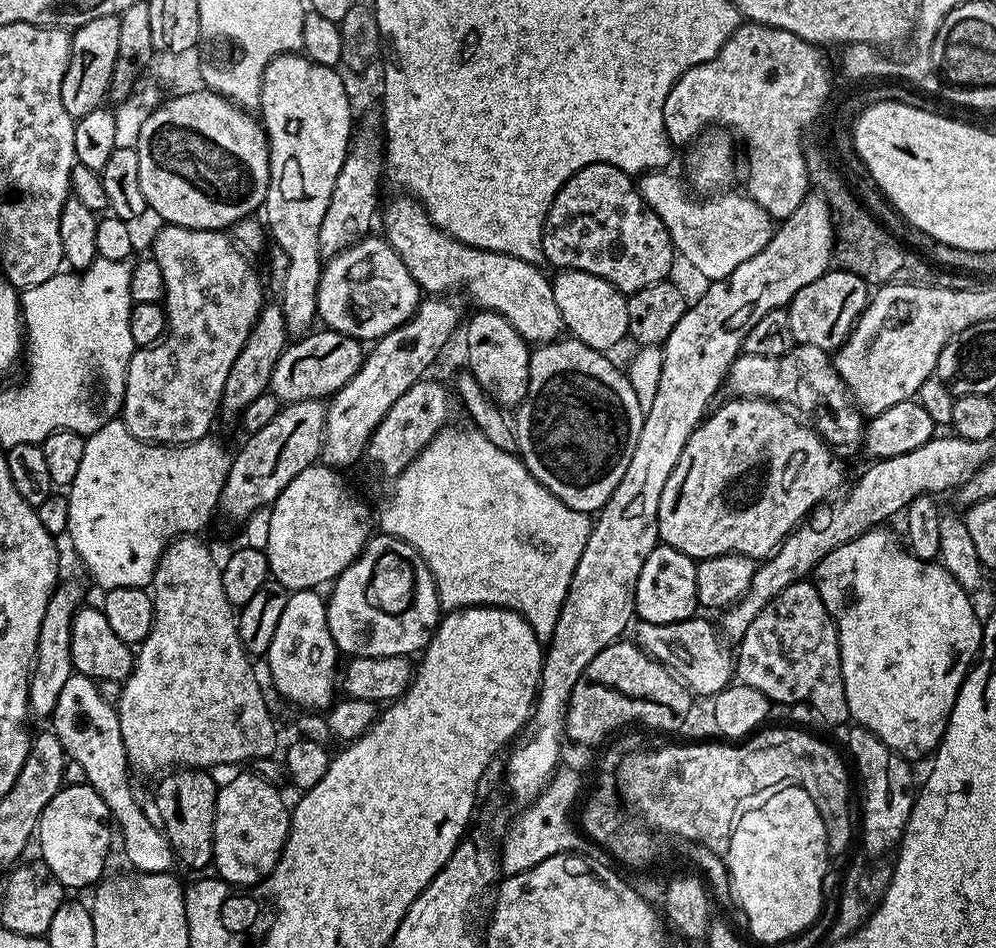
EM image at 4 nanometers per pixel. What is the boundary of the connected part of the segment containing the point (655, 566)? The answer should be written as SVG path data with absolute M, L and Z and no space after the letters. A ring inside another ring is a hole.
M657 546L644 560L642 570L638 574L636 587L635 615L640 620L655 624L669 624L693 619L697 615L696 602L696 566L686 554L667 546Z

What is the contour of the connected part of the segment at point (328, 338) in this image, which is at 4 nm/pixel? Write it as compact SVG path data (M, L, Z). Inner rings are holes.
M331 330L309 331L293 339L274 366L270 391L284 404L297 404L303 400L324 400L336 395L362 366L366 348L353 336Z

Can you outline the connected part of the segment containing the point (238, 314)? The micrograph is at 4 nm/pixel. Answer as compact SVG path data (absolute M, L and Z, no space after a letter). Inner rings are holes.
M164 224L161 232L157 234L156 241L152 244L151 259L158 262L158 270L162 270L162 282L164 283L164 298L162 307L168 327L166 335L159 344L151 344L149 348L137 348L130 358L130 366L126 374L126 386L124 387L124 407L122 409L122 419L124 425L134 434L134 438L146 440L149 444L166 444L169 446L179 446L182 444L193 444L196 440L205 439L215 422L216 416L220 412L220 399L222 390L226 386L226 378L230 375L230 366L234 366L234 358L242 352L242 346L258 318L258 314L264 309L266 297L264 297L265 285L260 285L260 280L256 277L254 269L248 265L248 260L239 252L241 249L234 243L231 235L220 230L209 230L207 228L183 228L177 224Z

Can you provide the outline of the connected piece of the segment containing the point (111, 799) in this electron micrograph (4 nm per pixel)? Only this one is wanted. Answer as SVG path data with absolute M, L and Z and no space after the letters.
M79 674L66 678L66 686L62 686L62 694L58 694L50 723L51 731L56 733L58 742L62 742L65 757L78 762L78 766L86 770L87 784L98 793L102 802L106 802L111 819L118 829L119 843L120 840L124 843L124 856L136 867L133 869L140 874L171 873L172 864L177 863L176 853L172 851L167 836L154 823L153 817L148 817L140 809L140 804L132 793L132 784L128 781L130 765L120 729L120 714L113 705L106 702L106 698L102 698L102 694L98 694L96 681Z

